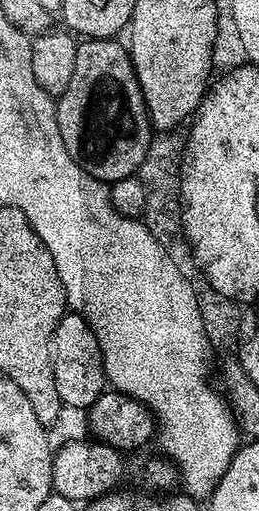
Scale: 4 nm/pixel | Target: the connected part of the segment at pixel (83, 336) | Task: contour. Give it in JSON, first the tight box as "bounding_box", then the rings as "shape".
{"bounding_box":[51,313,105,410],"shape":[[[64,313],[51,337],[51,363],[57,396],[64,406],[87,410],[105,392],[103,357],[93,328],[77,313]]]}

